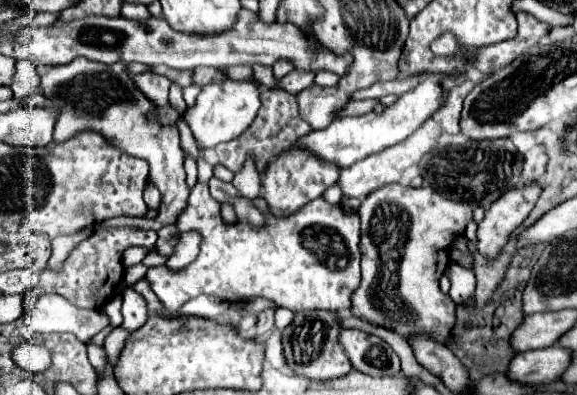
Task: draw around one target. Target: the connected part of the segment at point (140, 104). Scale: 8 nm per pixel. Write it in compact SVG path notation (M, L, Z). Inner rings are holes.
M77 58L75 62L67 64L67 66L55 66L51 68L47 74L41 76L41 88L45 98L49 100L51 106L59 108L59 120L55 124L55 136L53 142L65 142L69 138L73 138L75 134L79 134L81 130L93 128L97 132L101 132L105 138L109 138L109 142L133 156L145 158L151 166L151 174L149 180L153 184L157 184L159 192L161 192L161 204L158 209L158 215L153 219L145 217L128 217L119 216L111 218L100 223L101 227L132 227L145 230L158 231L165 225L174 224L181 210L185 210L185 202L189 198L189 186L185 182L185 170L183 170L183 152L181 152L181 141L177 127L177 120L180 115L175 112L175 108L171 108L169 104L163 108L153 106L135 86L133 78L125 72L125 64L99 64L99 62L89 62L85 58ZM147 112L153 112L151 118L145 118Z

